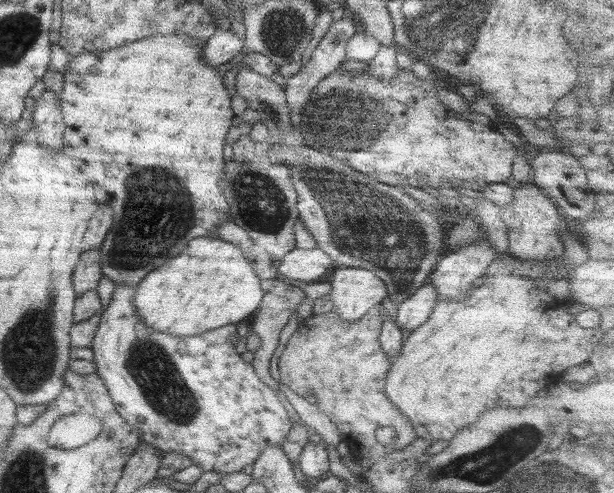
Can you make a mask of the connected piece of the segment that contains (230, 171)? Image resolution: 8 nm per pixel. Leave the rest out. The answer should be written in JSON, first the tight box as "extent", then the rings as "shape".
{"extent":[222,154,297,261],"shape":[[[266,154],[254,156],[250,161],[234,161],[226,156],[224,161],[222,193],[228,202],[232,223],[246,231],[258,251],[268,253],[271,261],[280,259],[295,248],[293,225],[297,220],[297,193],[289,169],[282,164],[272,164]]]}

